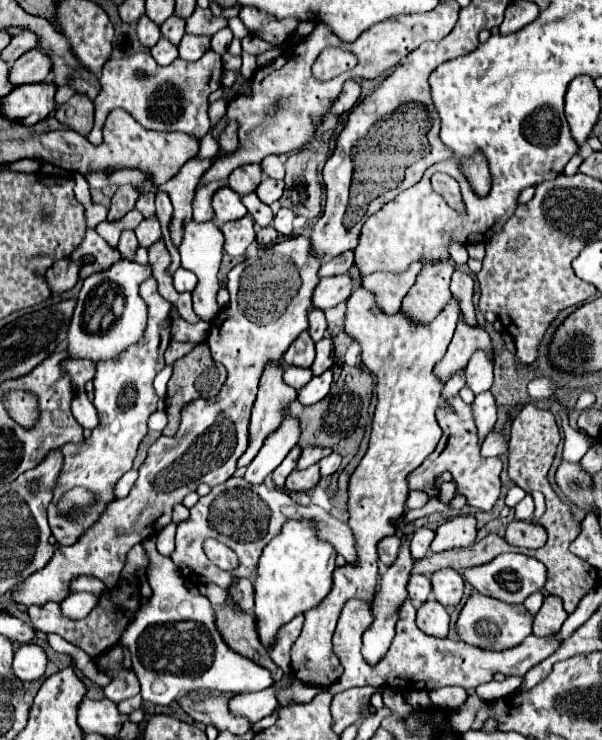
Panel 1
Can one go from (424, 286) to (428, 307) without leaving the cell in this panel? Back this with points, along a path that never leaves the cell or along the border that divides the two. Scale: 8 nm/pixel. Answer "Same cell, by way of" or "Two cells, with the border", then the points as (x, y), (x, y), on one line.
Same cell, by way of (428, 297)

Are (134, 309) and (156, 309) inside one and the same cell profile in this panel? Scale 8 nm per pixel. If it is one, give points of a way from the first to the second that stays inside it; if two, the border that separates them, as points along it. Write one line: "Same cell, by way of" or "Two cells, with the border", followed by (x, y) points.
Two cells, with the border (128, 348), (137, 344), (137, 341), (145, 333), (148, 317), (147, 306), (145, 301), (141, 299), (139, 289), (141, 283), (152, 276)

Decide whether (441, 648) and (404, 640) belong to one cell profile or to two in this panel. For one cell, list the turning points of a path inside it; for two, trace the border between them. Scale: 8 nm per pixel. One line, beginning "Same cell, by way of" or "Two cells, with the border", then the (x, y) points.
Same cell, by way of (439, 642), (420, 646)

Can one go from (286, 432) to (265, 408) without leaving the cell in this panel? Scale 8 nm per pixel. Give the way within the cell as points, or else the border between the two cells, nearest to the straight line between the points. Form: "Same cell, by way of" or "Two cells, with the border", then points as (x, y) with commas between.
Two cells, with the border (247, 467), (261, 450), (265, 439), (281, 425), (281, 421), (284, 421), (284, 412), (288, 410)

